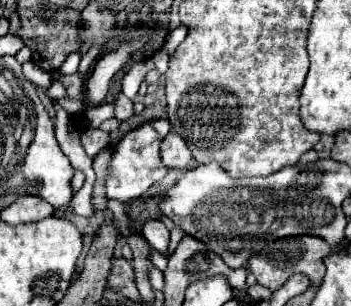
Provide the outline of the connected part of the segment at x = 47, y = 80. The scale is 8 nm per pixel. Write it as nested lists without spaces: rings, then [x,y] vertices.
[[[26,61],[22,67],[24,67],[24,75],[26,75],[36,87],[40,87],[40,89],[48,95],[48,87],[52,85],[52,75],[50,75],[48,71],[40,69],[38,65],[34,65],[32,61]]]

